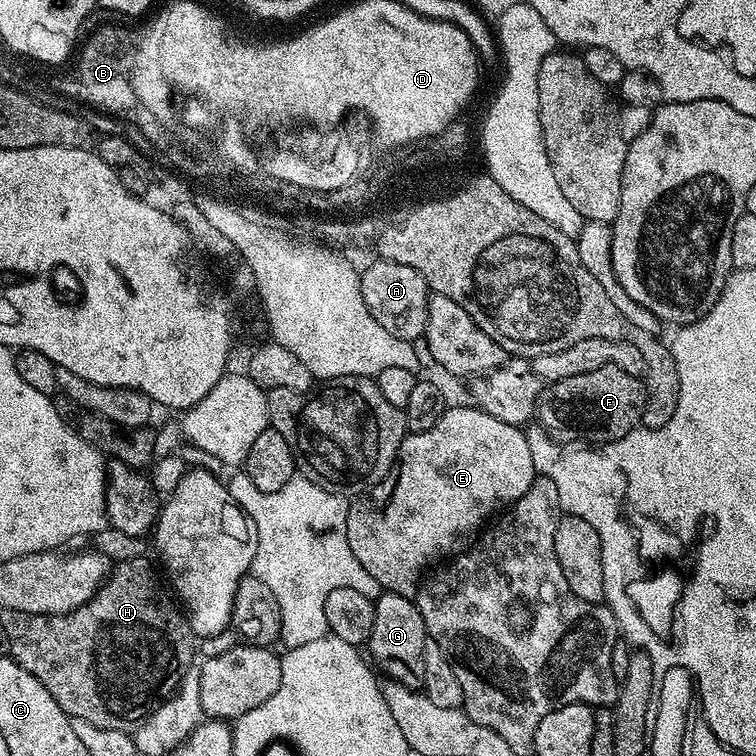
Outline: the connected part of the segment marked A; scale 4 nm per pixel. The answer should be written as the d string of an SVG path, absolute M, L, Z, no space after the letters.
M373 259L368 269L360 272L359 287L362 298L374 314L378 326L390 330L395 338L406 339L411 342L419 341L424 334L426 318L428 317L428 298L430 289L428 283L410 266L402 266L398 262Z

